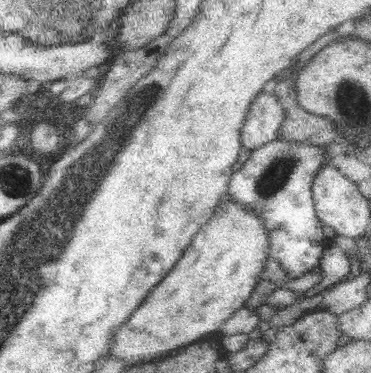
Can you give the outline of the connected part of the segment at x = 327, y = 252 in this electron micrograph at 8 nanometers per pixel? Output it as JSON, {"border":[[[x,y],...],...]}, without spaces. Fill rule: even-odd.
{"border":[[[333,241],[326,246],[321,256],[320,267],[324,271],[324,277],[317,284],[313,284],[310,290],[306,290],[302,295],[314,296],[331,285],[340,282],[350,272],[350,259],[344,250]]]}

